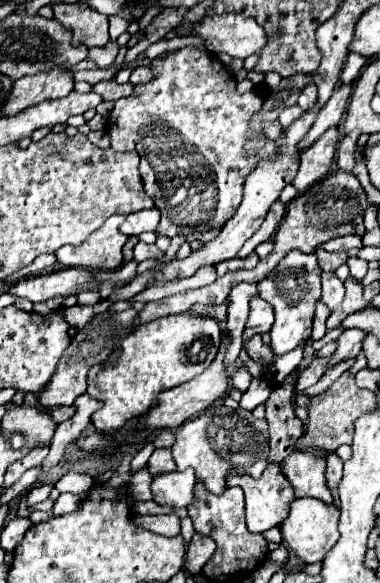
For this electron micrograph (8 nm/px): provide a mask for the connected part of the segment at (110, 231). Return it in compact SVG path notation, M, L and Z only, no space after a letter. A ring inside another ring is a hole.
M115 214L107 222L87 236L79 246L63 246L55 252L57 260L65 267L85 268L85 270L115 270L123 262L123 246L127 236L119 232L125 216Z

